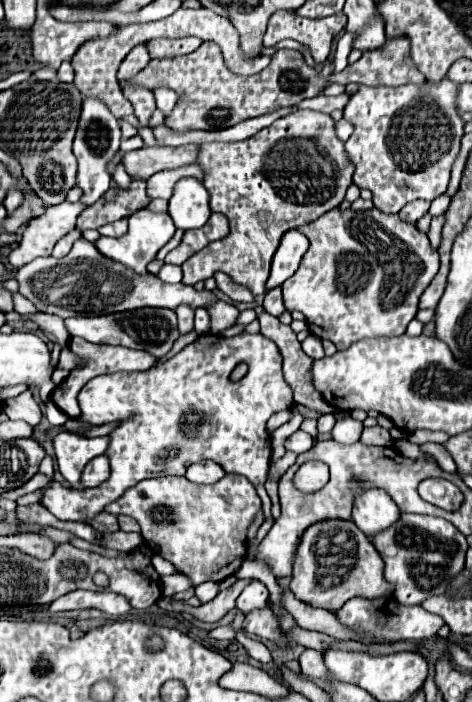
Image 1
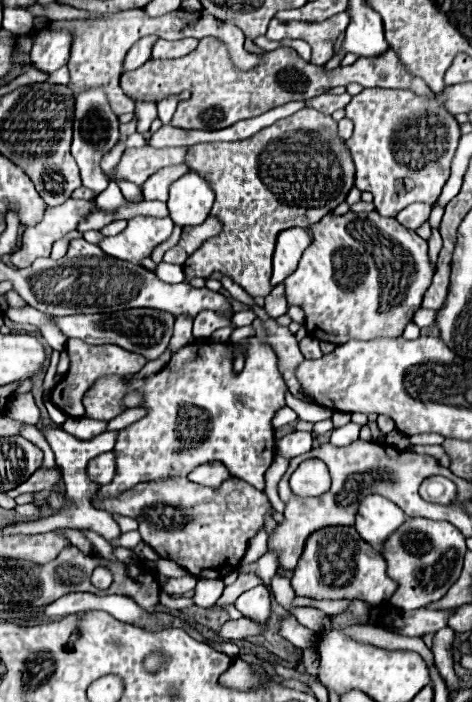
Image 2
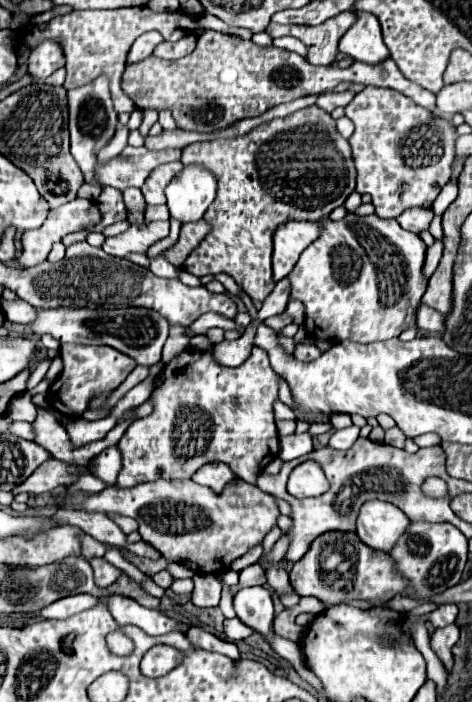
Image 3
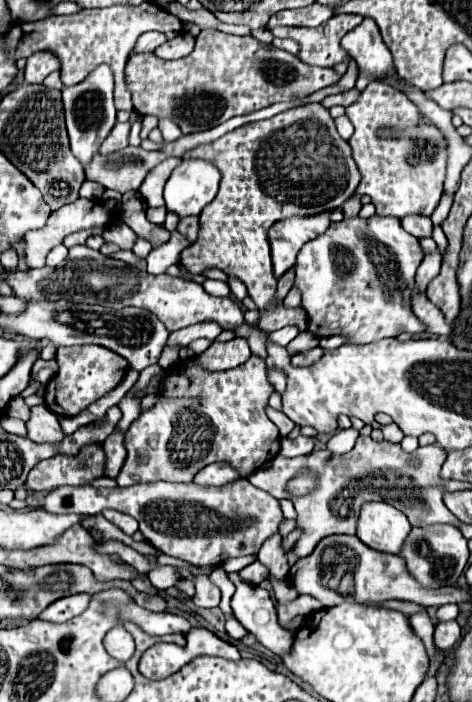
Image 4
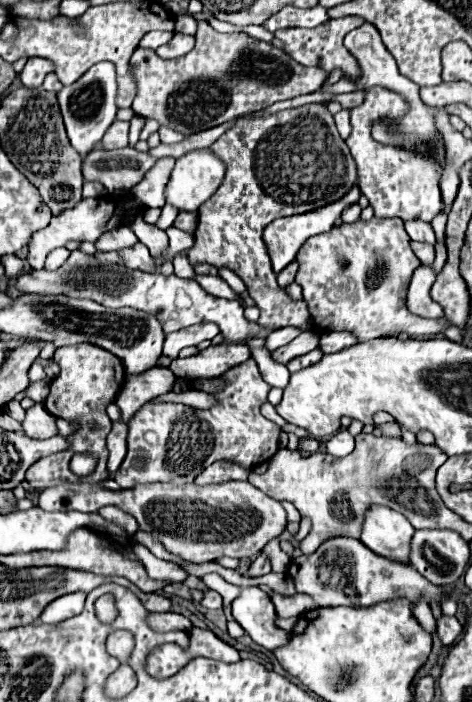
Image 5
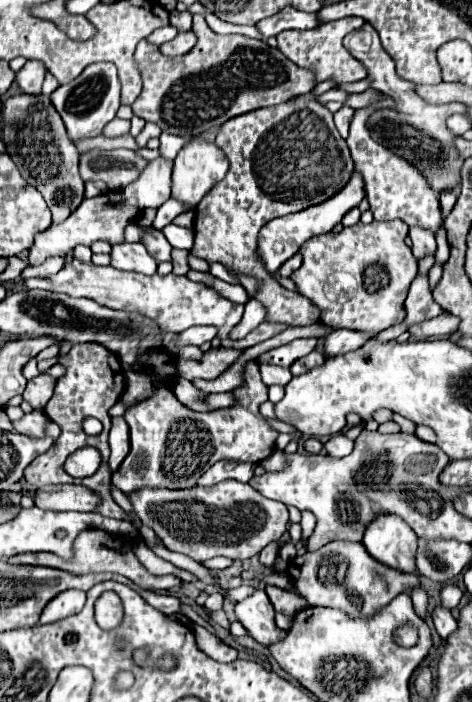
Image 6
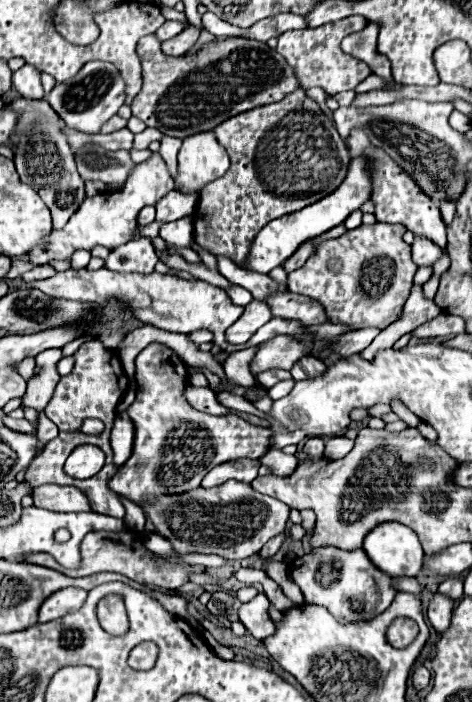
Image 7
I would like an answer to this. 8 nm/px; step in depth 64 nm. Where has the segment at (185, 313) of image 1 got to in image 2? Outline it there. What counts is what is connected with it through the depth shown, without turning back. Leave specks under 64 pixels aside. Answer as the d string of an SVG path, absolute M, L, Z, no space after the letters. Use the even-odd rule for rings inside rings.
M182 314L182 316L176 318L174 336L172 336L172 340L170 340L170 350L176 352L176 350L180 350L182 346L190 344L192 340L194 340L194 338L192 338L192 320L190 320L186 314Z

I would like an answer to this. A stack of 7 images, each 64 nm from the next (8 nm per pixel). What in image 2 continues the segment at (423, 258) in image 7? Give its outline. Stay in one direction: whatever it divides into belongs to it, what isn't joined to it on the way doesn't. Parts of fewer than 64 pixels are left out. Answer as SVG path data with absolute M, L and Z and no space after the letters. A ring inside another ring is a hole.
M416 202L416 204L410 204L408 208L404 208L402 212L398 212L396 218L398 218L400 224L404 224L406 228L416 230L422 222L428 220L428 216L430 216L430 206Z

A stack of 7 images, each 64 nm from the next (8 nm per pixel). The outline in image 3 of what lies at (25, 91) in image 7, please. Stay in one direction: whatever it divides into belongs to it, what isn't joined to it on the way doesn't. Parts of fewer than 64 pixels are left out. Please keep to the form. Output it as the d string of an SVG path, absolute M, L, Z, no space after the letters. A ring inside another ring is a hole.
M42 40L28 58L28 72L44 80L58 68L64 68L64 60L64 50L56 40Z

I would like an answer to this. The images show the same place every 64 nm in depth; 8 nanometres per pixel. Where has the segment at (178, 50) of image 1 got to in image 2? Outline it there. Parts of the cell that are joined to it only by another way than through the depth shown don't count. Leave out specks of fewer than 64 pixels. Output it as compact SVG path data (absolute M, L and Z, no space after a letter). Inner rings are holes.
M182 38L182 40L156 40L152 46L152 58L180 58L192 52L198 46L196 38Z

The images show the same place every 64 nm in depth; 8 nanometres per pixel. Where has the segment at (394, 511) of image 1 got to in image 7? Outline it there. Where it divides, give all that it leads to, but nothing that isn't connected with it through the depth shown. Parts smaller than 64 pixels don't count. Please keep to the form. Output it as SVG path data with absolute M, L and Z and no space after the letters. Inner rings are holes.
M382 522L378 526L374 526L368 536L364 538L364 546L366 554L370 556L370 560L382 570L388 572L390 576L418 576L422 570L422 546L418 542L418 536L404 524L400 522Z

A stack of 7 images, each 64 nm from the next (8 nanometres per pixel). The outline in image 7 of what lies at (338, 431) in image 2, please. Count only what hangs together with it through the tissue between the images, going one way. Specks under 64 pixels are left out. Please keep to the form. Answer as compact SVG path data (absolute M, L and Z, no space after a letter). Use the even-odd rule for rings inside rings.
M336 436L336 438L330 438L326 442L326 450L324 450L324 456L332 458L332 460L338 460L342 456L346 456L354 446L354 440L348 440L344 436Z

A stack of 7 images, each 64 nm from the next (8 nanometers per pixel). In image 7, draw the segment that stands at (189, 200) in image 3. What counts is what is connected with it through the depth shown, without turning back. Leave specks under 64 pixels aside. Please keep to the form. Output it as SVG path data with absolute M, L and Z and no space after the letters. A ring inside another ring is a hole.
M198 132L184 138L184 144L178 152L178 192L200 194L206 184L222 178L228 166L230 158L216 142L214 132Z

